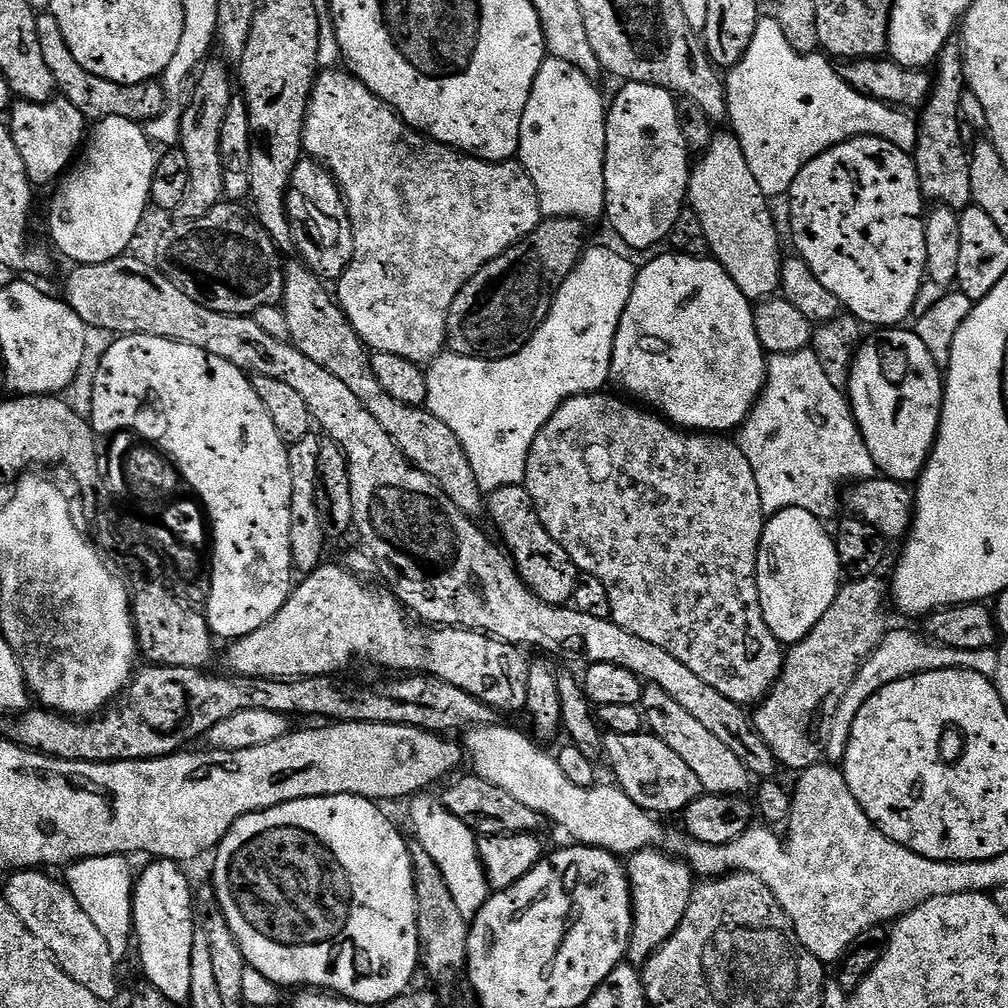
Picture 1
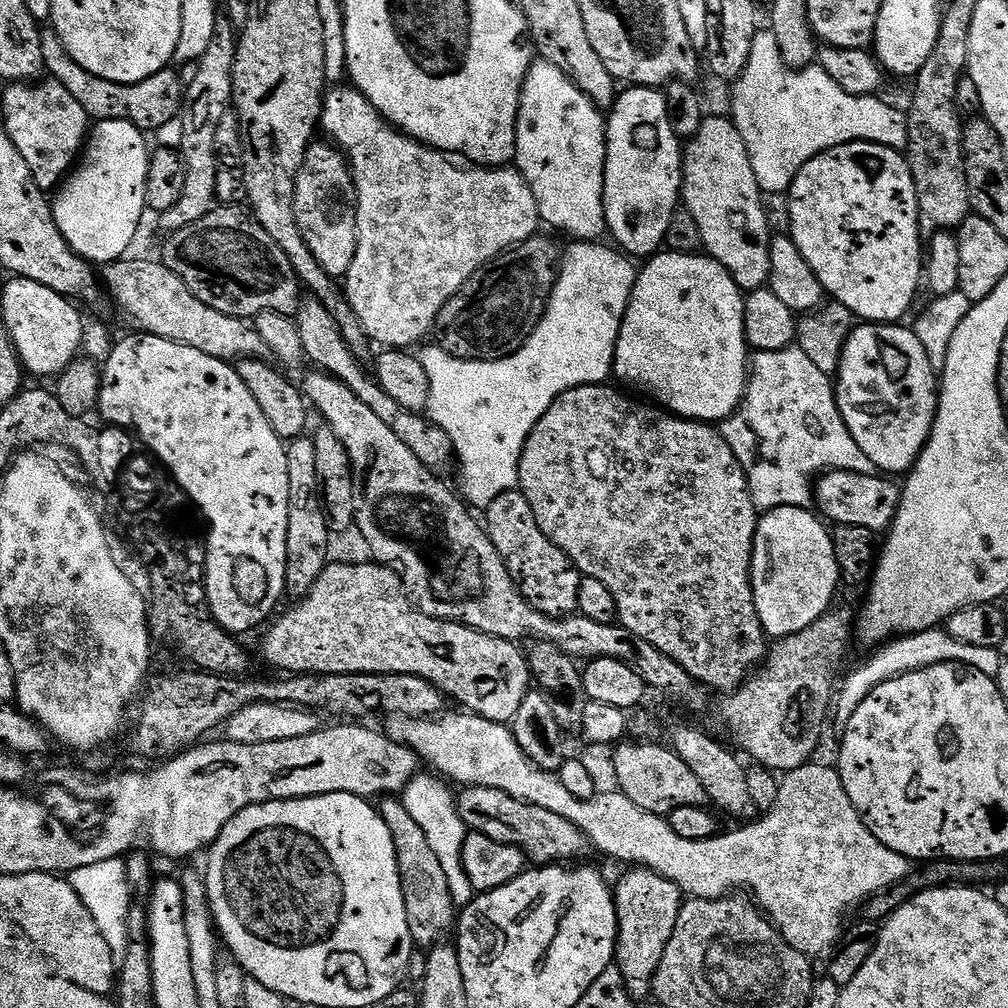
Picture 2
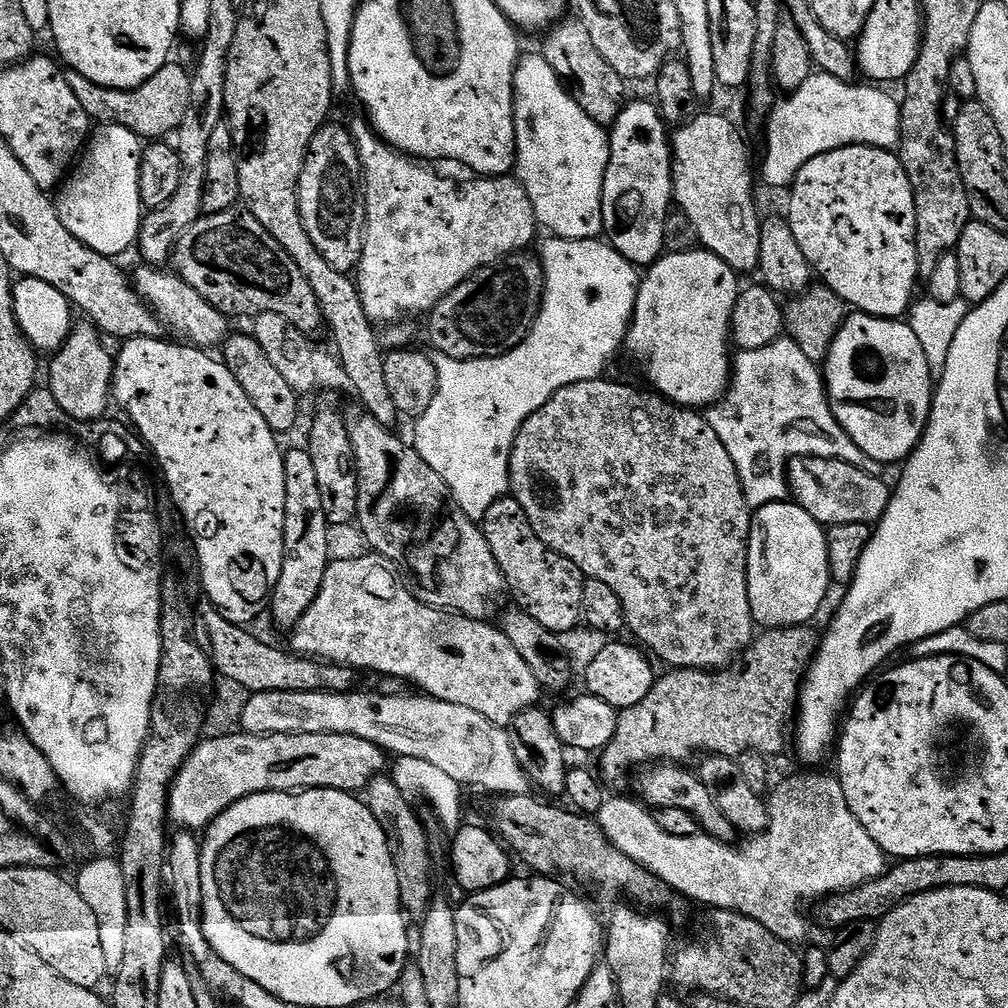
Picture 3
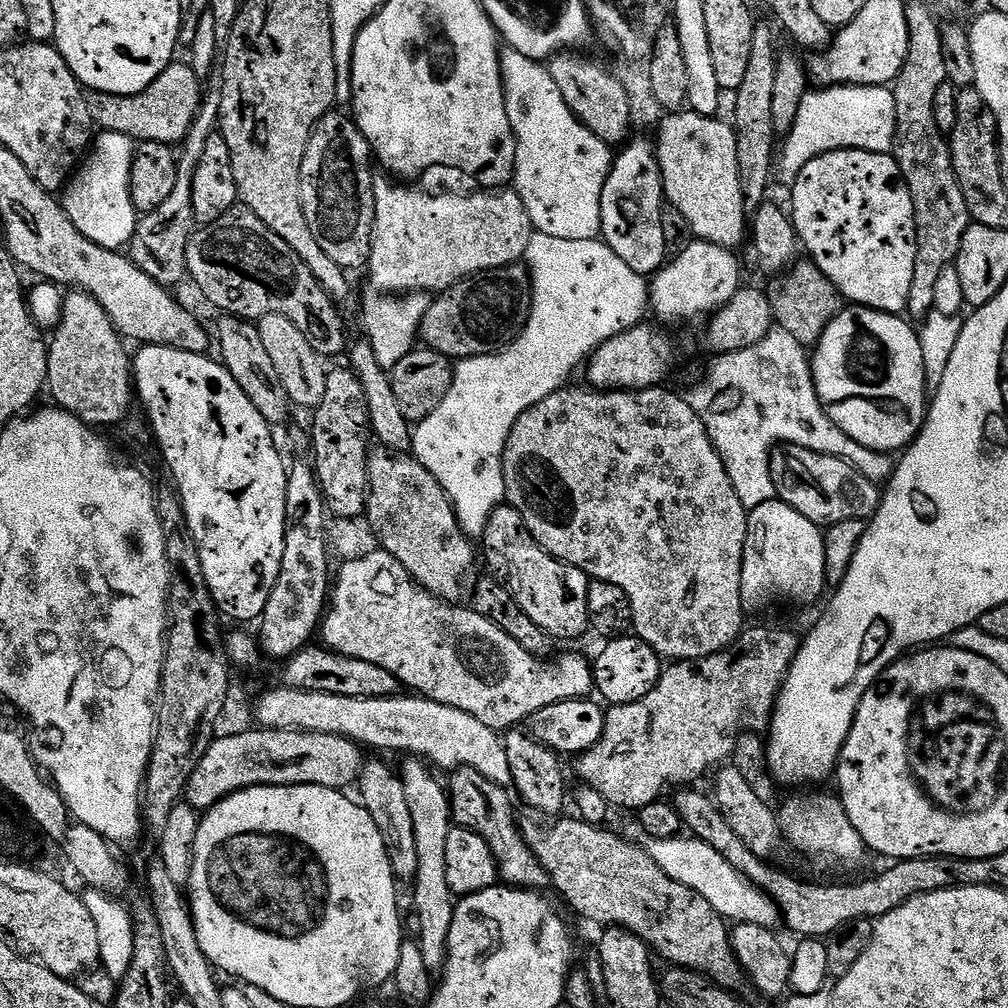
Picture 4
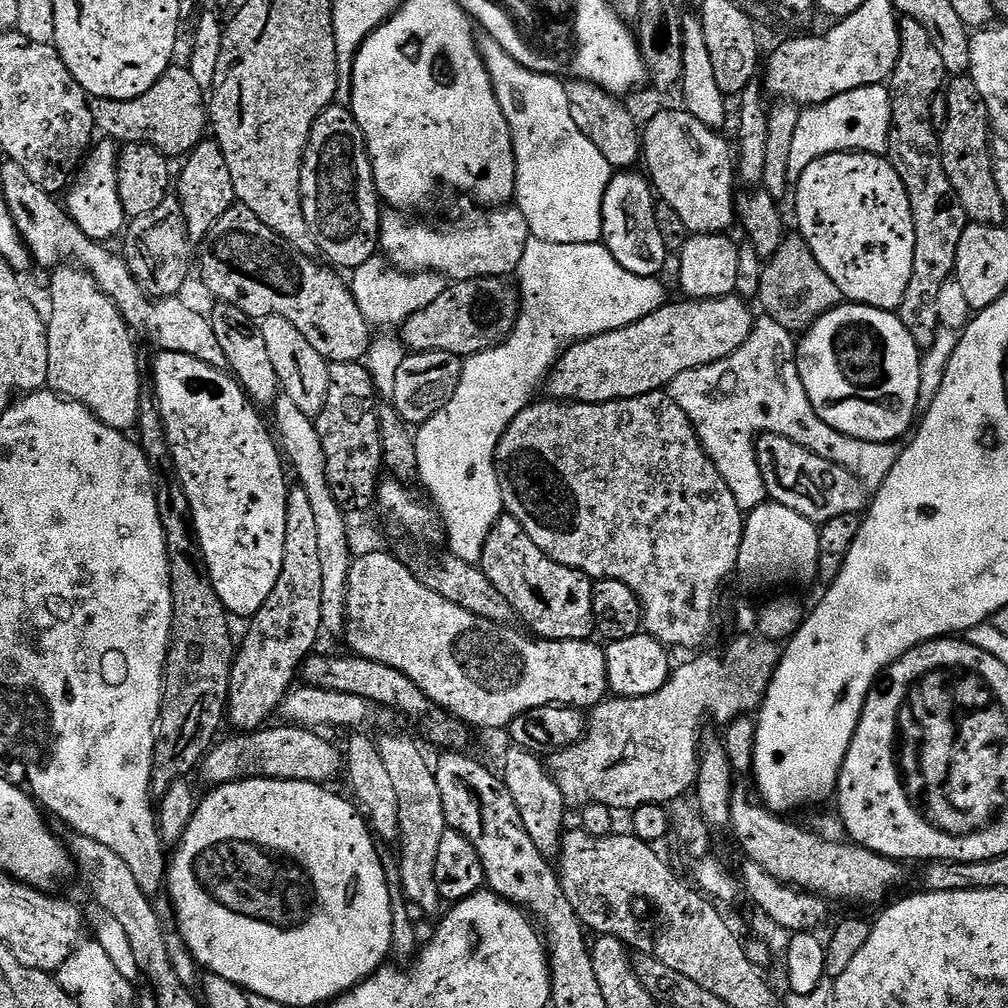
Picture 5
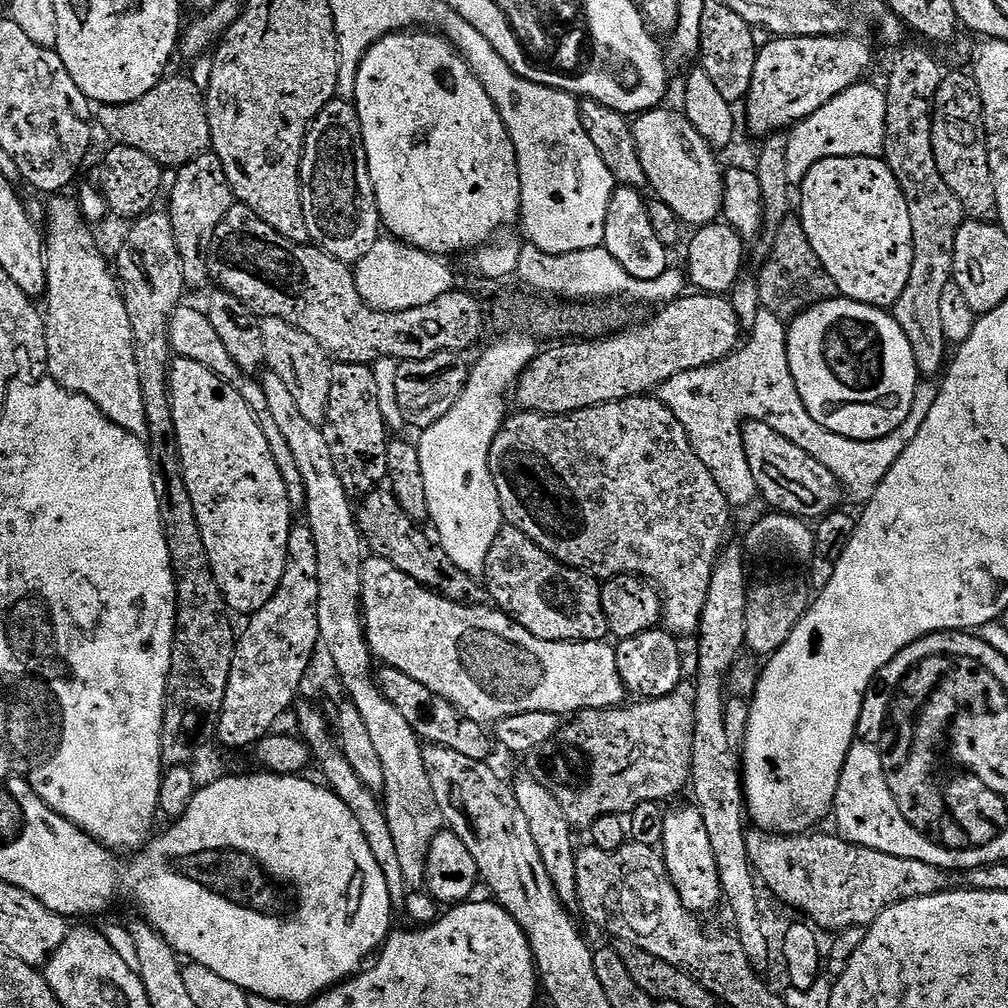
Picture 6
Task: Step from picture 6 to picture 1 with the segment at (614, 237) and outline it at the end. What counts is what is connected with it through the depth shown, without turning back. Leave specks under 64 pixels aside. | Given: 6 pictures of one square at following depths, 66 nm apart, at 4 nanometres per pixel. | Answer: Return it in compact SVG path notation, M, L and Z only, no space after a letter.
M631 82L623 85L624 89L616 96L616 101L611 101L606 112L606 158L604 159L604 177L606 178L606 190L604 191L604 211L606 220L612 223L614 231L620 235L620 240L628 248L652 248L655 244L664 244L667 241L674 221L678 214L685 211L688 199L688 178L690 175L690 149L686 138L682 138L682 130L678 126L678 110L676 109L677 97L665 88L659 88L653 84L634 84Z

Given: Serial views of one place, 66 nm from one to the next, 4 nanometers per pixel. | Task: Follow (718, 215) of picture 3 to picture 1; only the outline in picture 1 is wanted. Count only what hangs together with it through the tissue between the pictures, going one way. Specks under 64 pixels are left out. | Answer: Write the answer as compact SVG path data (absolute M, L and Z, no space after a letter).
M717 131L713 135L710 146L699 153L700 160L691 165L688 178L688 199L690 210L698 214L698 222L702 222L702 230L706 230L708 251L734 278L734 286L746 294L746 298L759 302L775 297L780 292L780 236L776 233L776 220L768 209L769 197L765 196L762 186L754 179L750 165L746 162L746 154L742 154L742 146L731 131Z

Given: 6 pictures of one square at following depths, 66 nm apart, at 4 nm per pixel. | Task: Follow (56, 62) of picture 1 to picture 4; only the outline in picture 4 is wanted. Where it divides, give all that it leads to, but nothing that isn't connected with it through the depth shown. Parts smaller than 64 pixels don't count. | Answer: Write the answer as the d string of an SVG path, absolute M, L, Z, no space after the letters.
M171 63L146 90L134 96L91 91L87 95L87 109L93 125L103 131L126 134L134 142L154 141L173 146L183 143L204 97L196 71L195 67Z

